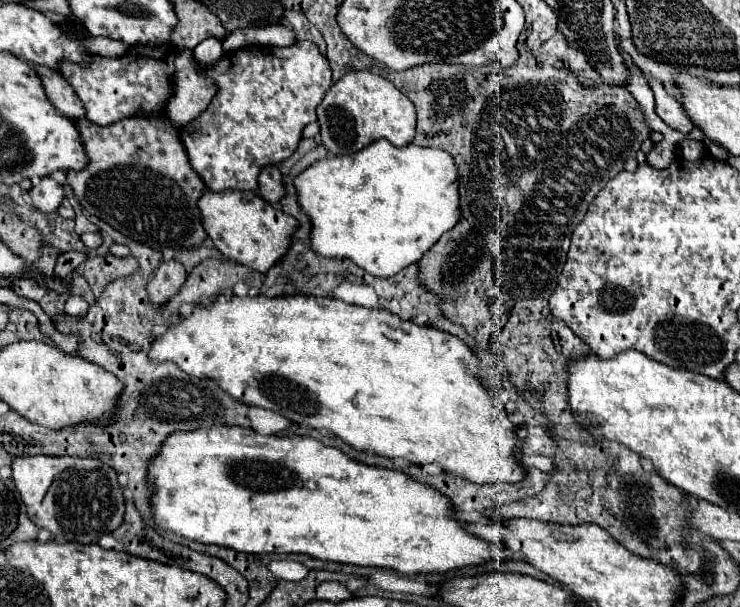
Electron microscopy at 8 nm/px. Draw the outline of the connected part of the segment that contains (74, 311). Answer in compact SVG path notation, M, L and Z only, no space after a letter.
M70 295L65 303L65 313L71 317L83 317L87 313L87 309L89 309L89 305L79 295Z

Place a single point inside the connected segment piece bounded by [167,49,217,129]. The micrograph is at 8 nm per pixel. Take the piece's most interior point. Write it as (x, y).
(192, 94)

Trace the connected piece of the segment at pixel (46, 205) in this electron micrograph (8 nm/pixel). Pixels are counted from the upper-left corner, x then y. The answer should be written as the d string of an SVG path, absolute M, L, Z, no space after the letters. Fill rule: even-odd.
M43 177L37 185L33 185L31 201L43 213L57 211L63 201L63 187L57 181L53 181L51 177Z

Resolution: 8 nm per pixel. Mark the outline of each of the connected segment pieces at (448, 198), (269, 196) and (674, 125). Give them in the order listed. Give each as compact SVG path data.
M379 139L351 155L325 157L307 167L295 187L313 225L313 251L321 257L347 257L377 277L393 277L417 263L461 219L453 157L415 143L395 147Z
M267 165L267 169L263 169L259 173L259 191L257 191L267 203L275 205L285 197L285 185L281 179L281 171L275 165Z
M639 71L645 81L649 83L649 87L653 89L653 95L655 95L655 113L671 127L671 129L677 129L681 133L689 133L693 127L691 127L691 121L687 121L687 117L683 117L683 109L679 109L677 105L677 99L671 97L665 87L661 85L661 81L653 79L649 73L643 73Z

